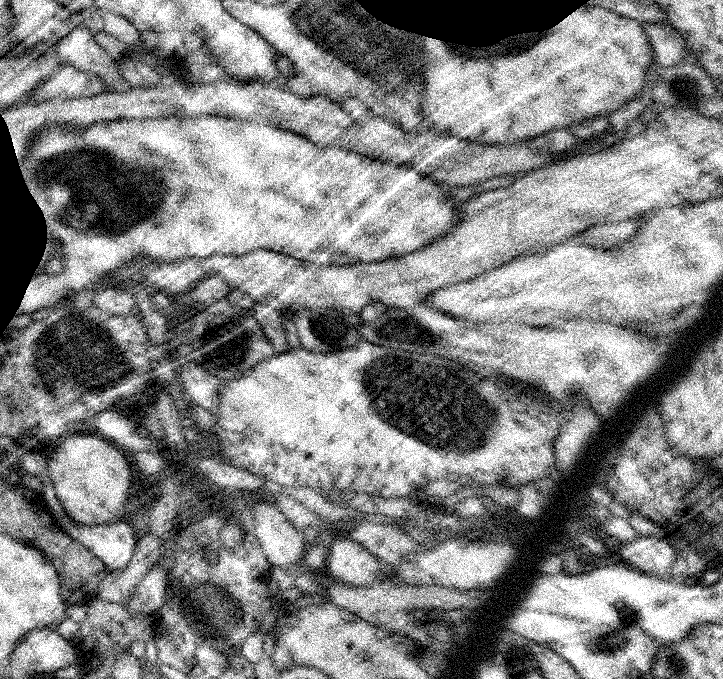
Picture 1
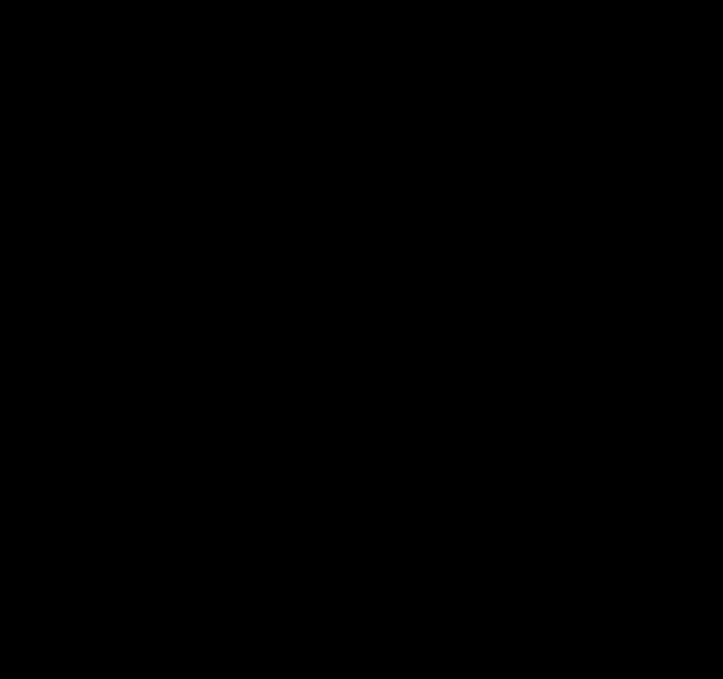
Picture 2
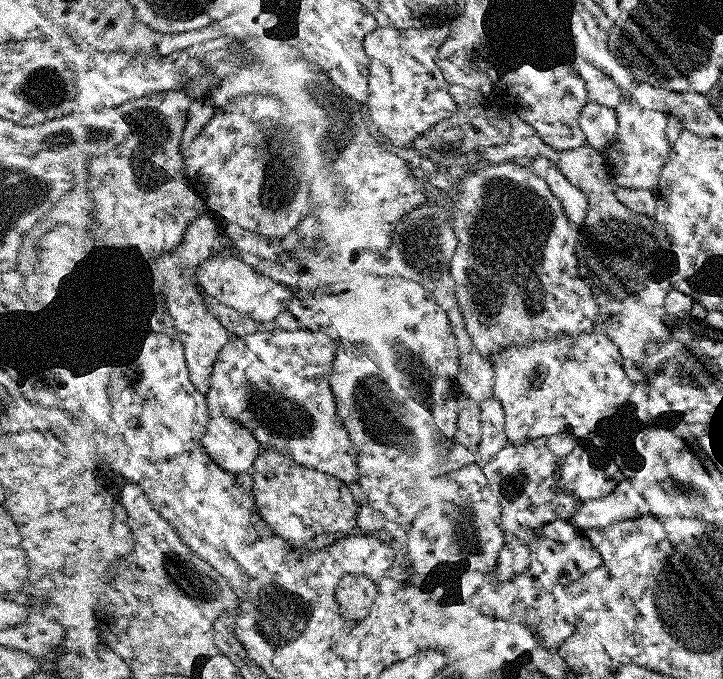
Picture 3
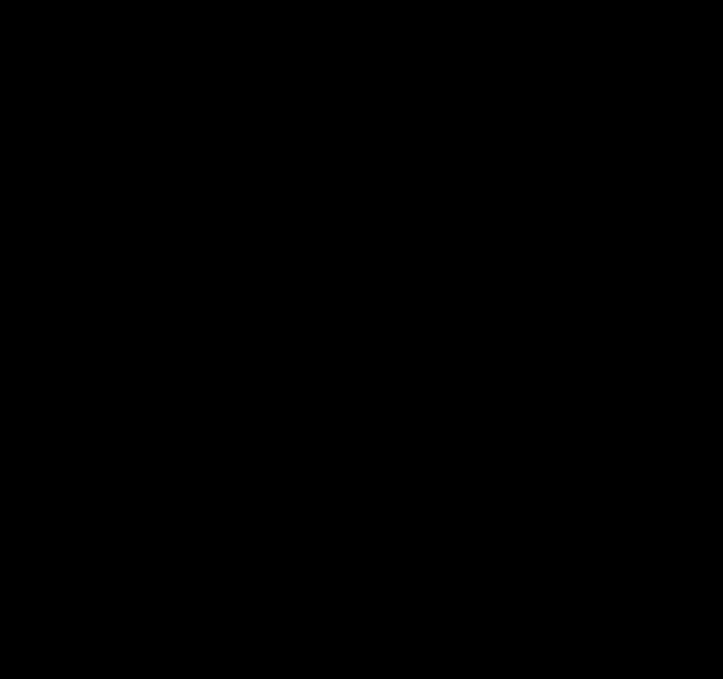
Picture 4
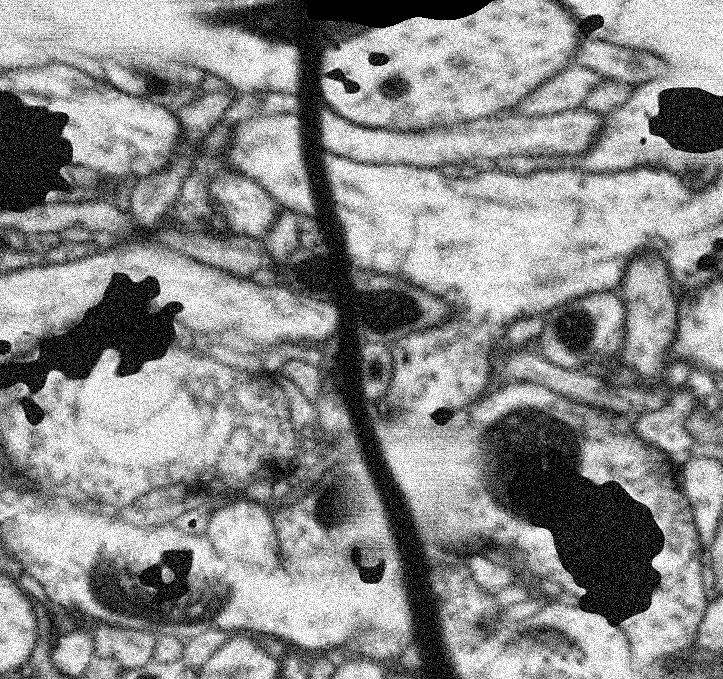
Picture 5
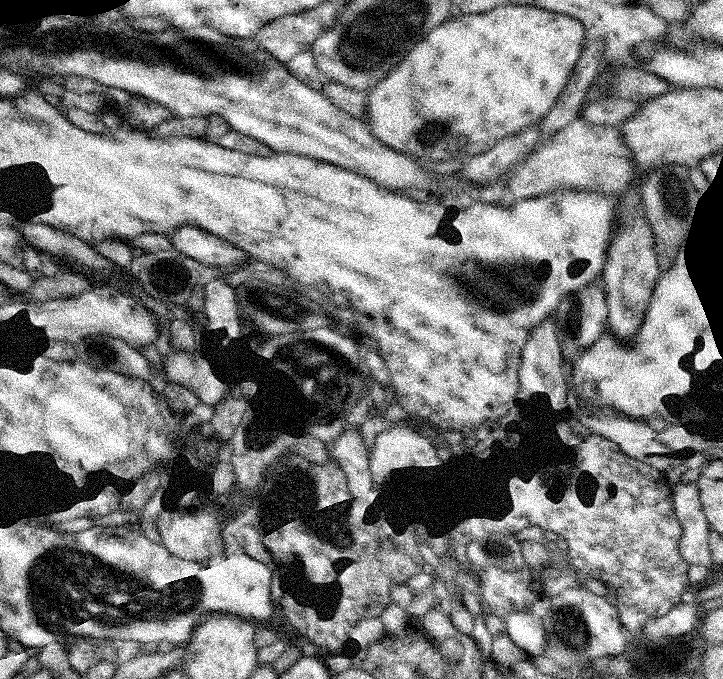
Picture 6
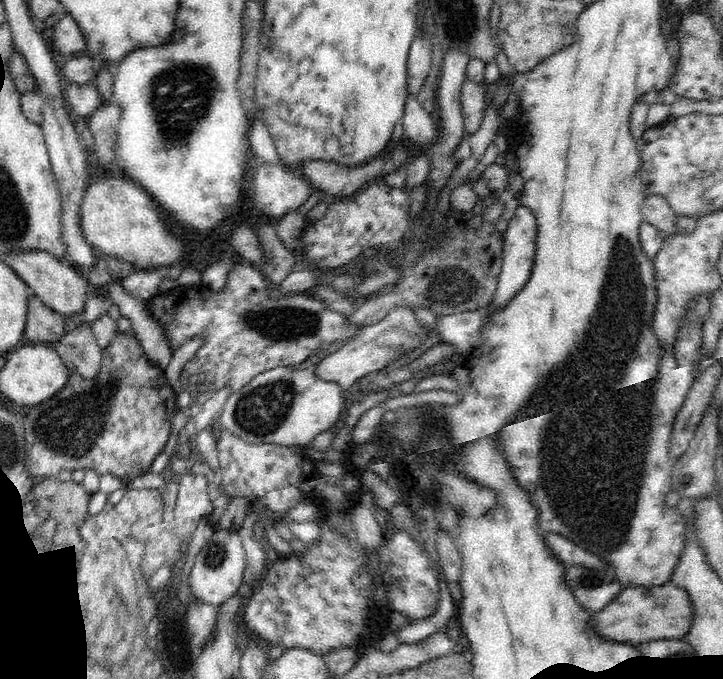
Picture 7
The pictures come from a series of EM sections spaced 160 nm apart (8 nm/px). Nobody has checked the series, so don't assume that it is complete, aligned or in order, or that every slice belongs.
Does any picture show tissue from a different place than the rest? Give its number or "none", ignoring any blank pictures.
3

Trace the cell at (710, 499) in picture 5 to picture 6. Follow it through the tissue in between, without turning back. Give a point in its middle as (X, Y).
(694, 546)

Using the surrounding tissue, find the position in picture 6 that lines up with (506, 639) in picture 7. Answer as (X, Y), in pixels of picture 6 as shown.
(627, 393)

